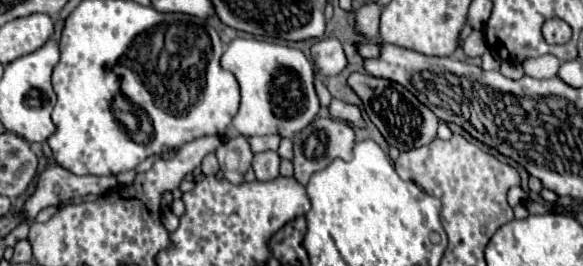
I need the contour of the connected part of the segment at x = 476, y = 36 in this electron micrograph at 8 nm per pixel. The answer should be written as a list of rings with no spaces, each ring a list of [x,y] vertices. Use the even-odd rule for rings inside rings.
[[[472,31],[464,43],[462,43],[462,49],[466,53],[466,57],[480,57],[488,47],[486,47],[486,41],[484,41],[484,35],[482,31]]]

